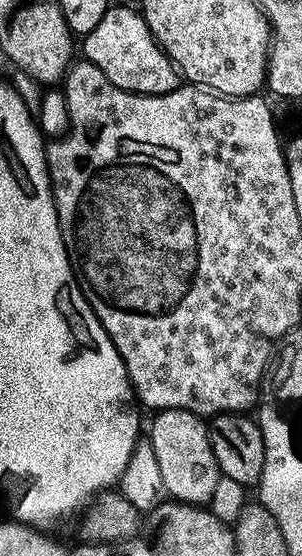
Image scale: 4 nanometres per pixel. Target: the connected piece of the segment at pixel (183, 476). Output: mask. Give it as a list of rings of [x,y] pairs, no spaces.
[[[187,409],[159,411],[152,418],[147,423],[147,440],[154,451],[169,499],[194,505],[208,504],[213,498],[217,483],[223,478],[211,449],[208,422]]]

